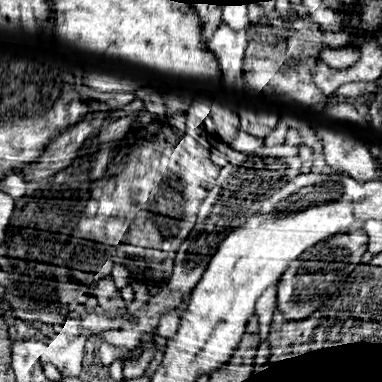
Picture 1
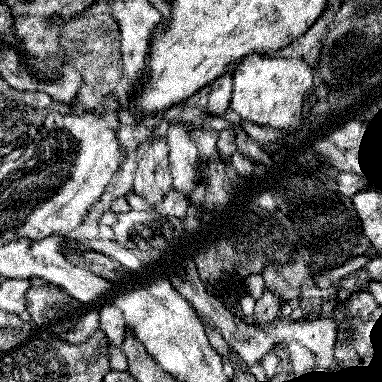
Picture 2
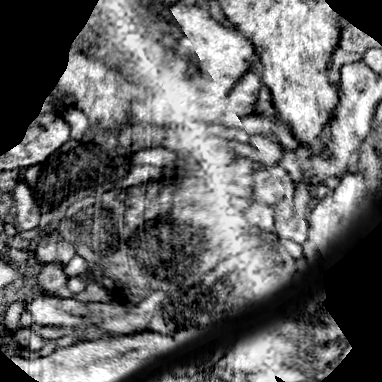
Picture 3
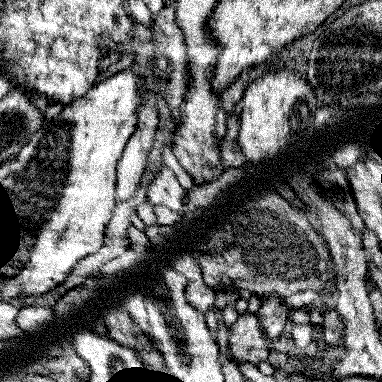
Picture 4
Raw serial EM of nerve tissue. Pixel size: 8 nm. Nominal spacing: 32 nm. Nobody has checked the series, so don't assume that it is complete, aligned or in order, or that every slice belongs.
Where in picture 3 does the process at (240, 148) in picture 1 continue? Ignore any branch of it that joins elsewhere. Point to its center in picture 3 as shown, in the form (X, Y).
(262, 217)

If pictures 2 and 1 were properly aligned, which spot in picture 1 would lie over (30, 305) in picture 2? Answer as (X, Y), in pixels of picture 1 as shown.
(364, 247)

